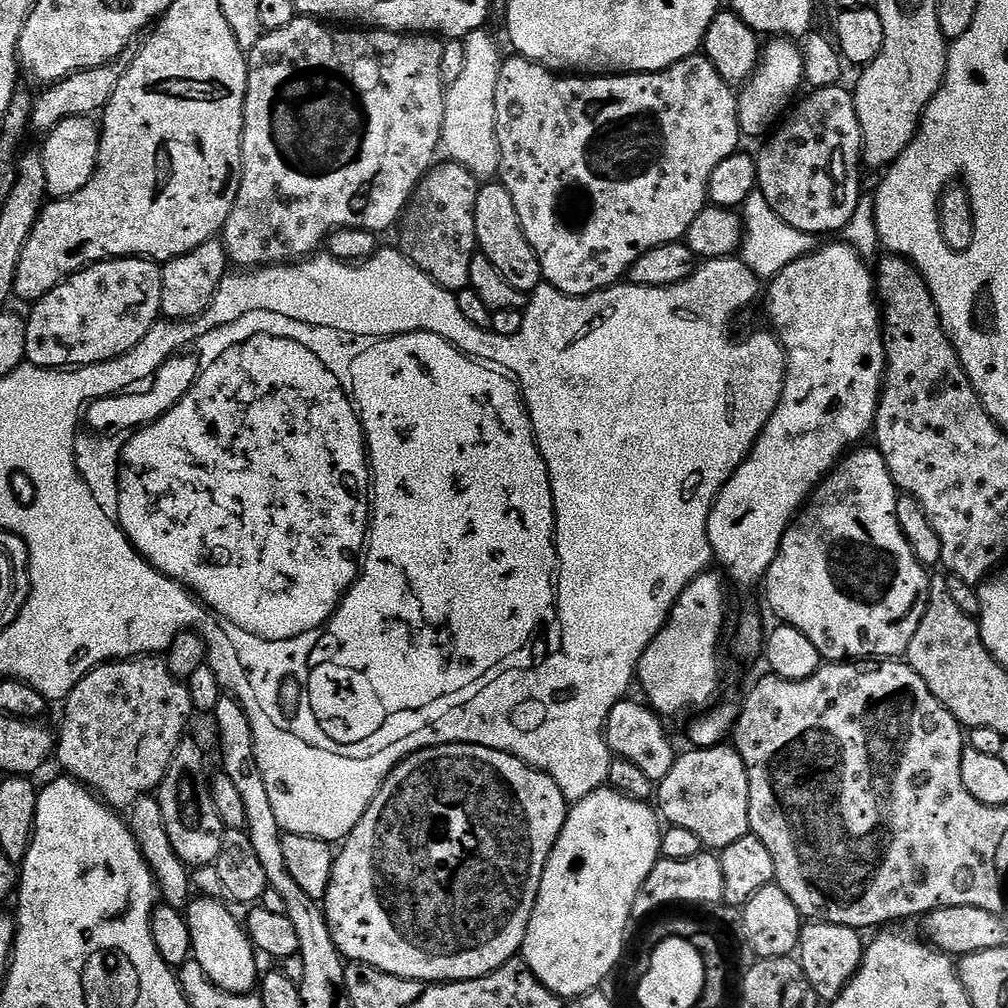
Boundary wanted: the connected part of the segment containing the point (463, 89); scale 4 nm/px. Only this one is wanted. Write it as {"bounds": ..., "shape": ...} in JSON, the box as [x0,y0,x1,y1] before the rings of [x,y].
{"bounds":[442,30,502,182],"shape":[[[488,30],[471,32],[463,37],[465,44],[466,60],[462,74],[458,82],[454,82],[446,88],[444,94],[444,139],[442,141],[443,151],[448,151],[453,161],[461,164],[470,174],[476,176],[477,181],[488,182],[500,171],[500,151],[496,141],[496,115],[494,114],[494,94],[498,86],[498,74],[502,63],[500,48],[496,45],[494,37]]]}

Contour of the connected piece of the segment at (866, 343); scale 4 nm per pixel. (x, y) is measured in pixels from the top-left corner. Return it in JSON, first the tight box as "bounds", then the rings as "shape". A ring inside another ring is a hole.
{"bounds":[708,242,886,588],"shape":[[[847,242],[839,243],[828,244],[825,248],[824,245],[817,247],[812,255],[803,256],[798,262],[790,262],[790,266],[786,266],[786,270],[782,270],[777,276],[772,277],[766,288],[766,296],[768,292],[768,320],[772,323],[770,328],[775,335],[780,337],[780,344],[784,348],[785,354],[788,355],[788,369],[784,379],[782,398],[778,402],[770,422],[766,422],[762,434],[756,439],[756,445],[752,447],[750,454],[740,463],[736,473],[726,482],[726,486],[722,486],[718,498],[712,504],[712,513],[708,519],[708,537],[710,538],[710,546],[712,547],[715,563],[717,565],[721,564],[719,567],[723,569],[726,576],[726,571],[728,571],[729,577],[727,576],[727,579],[729,581],[732,579],[734,583],[741,584],[744,588],[750,587],[751,584],[759,585],[763,581],[769,566],[774,562],[774,558],[778,554],[780,543],[786,534],[786,530],[791,526],[792,521],[796,519],[800,509],[804,507],[818,485],[824,481],[825,476],[836,467],[841,457],[853,446],[859,445],[863,441],[860,439],[867,432],[869,435],[873,431],[876,422],[876,407],[880,404],[880,386],[884,382],[884,365],[886,363],[884,358],[882,317],[876,299],[876,281],[873,269],[871,267],[867,268],[860,261],[862,259],[861,253]]]}

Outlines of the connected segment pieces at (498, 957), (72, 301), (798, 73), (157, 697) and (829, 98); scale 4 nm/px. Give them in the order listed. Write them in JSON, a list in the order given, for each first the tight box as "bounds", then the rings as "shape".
[{"bounds":[322,744,570,982],"shape":[[[443,744],[442,746],[424,748],[421,752],[415,752],[412,756],[406,757],[406,759],[384,779],[384,785],[378,790],[378,794],[368,803],[366,814],[362,814],[358,826],[354,826],[354,830],[346,837],[343,843],[339,845],[338,851],[335,853],[332,862],[332,873],[330,874],[330,886],[326,890],[322,903],[324,905],[324,913],[328,919],[328,925],[330,926],[330,934],[336,943],[336,949],[338,949],[345,961],[369,964],[378,970],[382,970],[386,974],[394,974],[398,978],[410,978],[411,980],[423,980],[425,982],[473,980],[474,978],[482,978],[486,974],[498,970],[506,961],[513,959],[524,947],[526,930],[530,922],[530,914],[534,910],[534,902],[538,898],[542,874],[546,870],[546,862],[550,858],[550,850],[554,850],[554,846],[558,842],[558,834],[562,834],[562,826],[568,817],[569,807],[570,801],[564,797],[562,790],[558,790],[558,782],[554,782],[554,778],[550,778],[546,773],[540,772],[536,768],[530,767],[528,764],[523,764],[522,761],[518,758],[514,758],[510,754],[499,752],[498,750],[490,750],[486,746],[478,746],[477,744]]]},{"bounds":[26,258,162,370],"shape":[[[109,258],[88,264],[31,305],[32,313],[26,316],[27,363],[39,368],[67,370],[126,356],[153,331],[156,319],[162,316],[161,306],[162,268],[159,263],[139,258]]]},{"bounds":[738,38,804,137],"shape":[[[772,38],[767,43],[763,45],[760,62],[756,65],[752,79],[738,92],[738,122],[745,137],[763,137],[785,115],[786,109],[793,103],[792,95],[804,84],[802,54],[799,47],[788,38]]]},{"bounds":[55,654,194,810],"shape":[[[156,654],[100,664],[87,672],[78,686],[74,686],[62,707],[64,717],[60,720],[60,732],[58,728],[55,759],[60,759],[67,775],[80,781],[85,788],[92,789],[113,810],[130,810],[138,798],[159,789],[177,748],[185,739],[188,715],[194,712],[187,683],[177,679],[168,669],[167,659]]]},{"bounds":[755,86,864,234],"shape":[[[844,86],[818,88],[807,94],[767,137],[768,145],[755,157],[756,183],[774,214],[794,226],[794,230],[840,234],[854,218],[862,195],[860,168],[864,143],[856,98]]]}]

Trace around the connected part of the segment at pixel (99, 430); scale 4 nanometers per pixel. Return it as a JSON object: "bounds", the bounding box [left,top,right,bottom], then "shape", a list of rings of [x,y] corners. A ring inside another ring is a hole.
{"bounds":[75,396,146,498],"shape":[[[100,396],[85,397],[80,405],[77,405],[79,412],[79,422],[76,423],[75,430],[75,452],[76,452],[76,466],[80,473],[76,478],[80,483],[87,484],[87,492],[94,494],[98,498],[115,498],[121,496],[123,487],[120,483],[109,486],[110,479],[119,480],[124,475],[125,469],[128,469],[128,463],[125,460],[128,448],[131,447],[133,440],[137,436],[144,435],[146,422],[141,424],[131,425],[97,425],[92,423],[91,412],[95,406],[100,404]]]}

